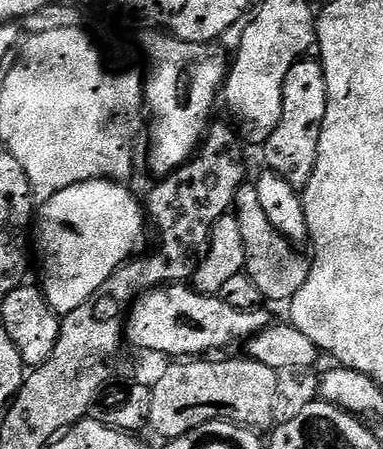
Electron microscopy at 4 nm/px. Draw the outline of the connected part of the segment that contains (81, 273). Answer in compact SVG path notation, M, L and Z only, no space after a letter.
M86 181L73 187L65 187L65 191L57 191L57 195L46 198L38 206L39 265L43 268L41 288L56 313L62 315L77 311L77 307L89 300L97 291L97 287L101 287L101 283L109 279L109 275L113 275L142 250L139 248L147 237L149 221L140 198L138 201L127 187L117 181Z

